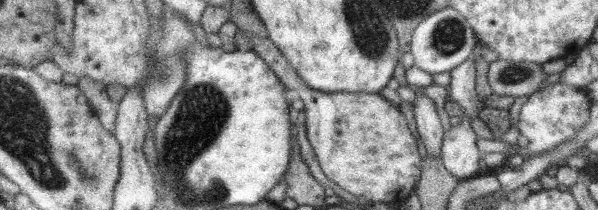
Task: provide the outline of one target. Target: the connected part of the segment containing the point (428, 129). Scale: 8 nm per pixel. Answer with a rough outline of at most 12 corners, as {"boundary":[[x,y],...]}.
{"boundary":[[417,94],[417,129],[428,156],[441,159],[445,130],[434,101]]}

